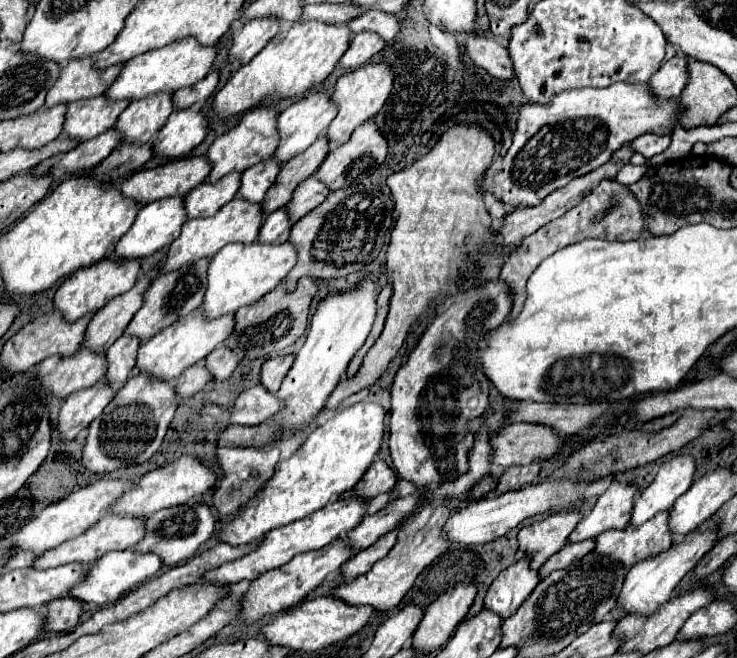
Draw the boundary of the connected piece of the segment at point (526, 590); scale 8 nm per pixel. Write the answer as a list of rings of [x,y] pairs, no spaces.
[[[521,559],[511,567],[507,567],[491,583],[491,589],[485,595],[483,609],[497,613],[501,619],[507,619],[531,595],[537,583],[539,583],[537,571],[531,571],[529,561]]]

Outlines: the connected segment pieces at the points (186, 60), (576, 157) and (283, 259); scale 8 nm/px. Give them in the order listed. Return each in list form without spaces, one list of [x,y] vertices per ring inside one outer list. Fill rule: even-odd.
[[[181,39],[173,45],[147,51],[127,61],[121,73],[117,75],[117,79],[113,81],[113,85],[103,95],[113,101],[139,101],[143,97],[157,95],[157,93],[175,93],[183,87],[189,87],[201,81],[209,73],[213,59],[215,59],[215,47],[203,47],[195,39]]]
[[[623,81],[603,89],[583,87],[563,91],[547,105],[525,103],[519,109],[513,145],[503,157],[501,169],[493,177],[483,179],[483,191],[493,193],[511,209],[537,205],[571,179],[601,167],[613,151],[635,137],[645,133],[671,133],[679,125],[683,111],[685,107],[679,97],[659,101],[649,85],[629,85]]]
[[[233,243],[223,247],[211,259],[207,269],[207,291],[201,307],[203,317],[215,319],[229,313],[237,313],[237,309],[241,309],[243,305],[253,305],[255,301],[259,301],[259,297],[275,289],[287,277],[295,261],[297,261],[297,253],[291,243],[281,243],[281,245]]]

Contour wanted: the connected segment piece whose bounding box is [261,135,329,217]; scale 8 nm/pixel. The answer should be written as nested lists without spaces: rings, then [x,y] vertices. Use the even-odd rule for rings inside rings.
[[[321,135],[307,151],[303,151],[299,157],[293,157],[291,161],[287,161],[281,167],[275,183],[269,187],[269,191],[265,195],[265,201],[261,203],[261,213],[267,217],[273,211],[287,205],[295,187],[317,171],[317,167],[325,159],[327,151],[329,151],[327,139]]]

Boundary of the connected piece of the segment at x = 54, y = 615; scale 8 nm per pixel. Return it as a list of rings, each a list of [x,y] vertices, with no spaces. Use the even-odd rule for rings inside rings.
[[[73,597],[55,599],[47,605],[45,629],[49,629],[49,631],[71,631],[77,627],[81,615],[83,615],[83,605],[79,599],[73,599]]]

